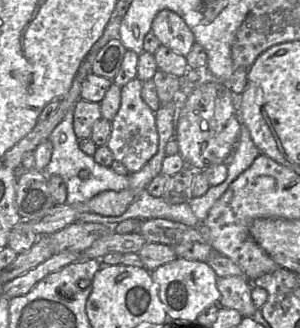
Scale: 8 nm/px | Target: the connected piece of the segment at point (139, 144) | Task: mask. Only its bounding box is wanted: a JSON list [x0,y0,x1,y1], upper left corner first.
[107,78,158,174]

